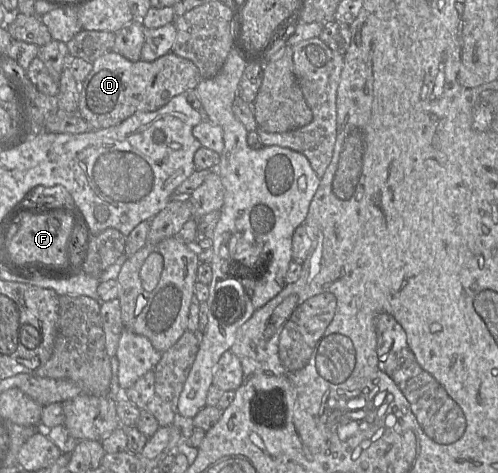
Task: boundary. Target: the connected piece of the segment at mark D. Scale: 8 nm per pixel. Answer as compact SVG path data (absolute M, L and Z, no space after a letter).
M111 50L109 52L104 53L103 55L98 57L94 62L92 62L92 70L84 79L84 81L81 84L78 84L79 99L78 99L77 113L91 126L91 130L112 127L121 123L122 121L124 121L125 119L127 119L128 117L130 117L131 115L137 112L152 112L158 110L159 108L167 104L174 96L179 94L184 94L189 90L195 89L198 83L200 82L200 80L201 80L201 76L198 68L191 61L179 57L172 52L169 52L152 62L145 62L142 60L139 60L137 62L132 62L124 58L120 54Z

